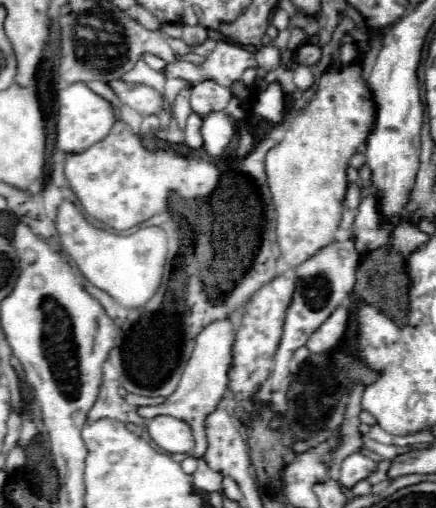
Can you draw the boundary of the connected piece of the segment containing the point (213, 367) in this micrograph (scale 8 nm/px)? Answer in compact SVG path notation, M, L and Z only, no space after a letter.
M229 319L211 323L207 329L203 329L203 333L199 333L193 355L183 371L183 379L179 381L177 391L171 397L167 397L165 403L153 405L153 407L139 407L137 413L145 419L153 419L157 415L179 417L181 421L191 425L193 435L197 437L197 443L199 443L197 451L199 449L203 451L205 449L205 429L203 429L205 417L215 411L219 399L227 391L227 371L231 367L231 345L233 345L233 323Z

